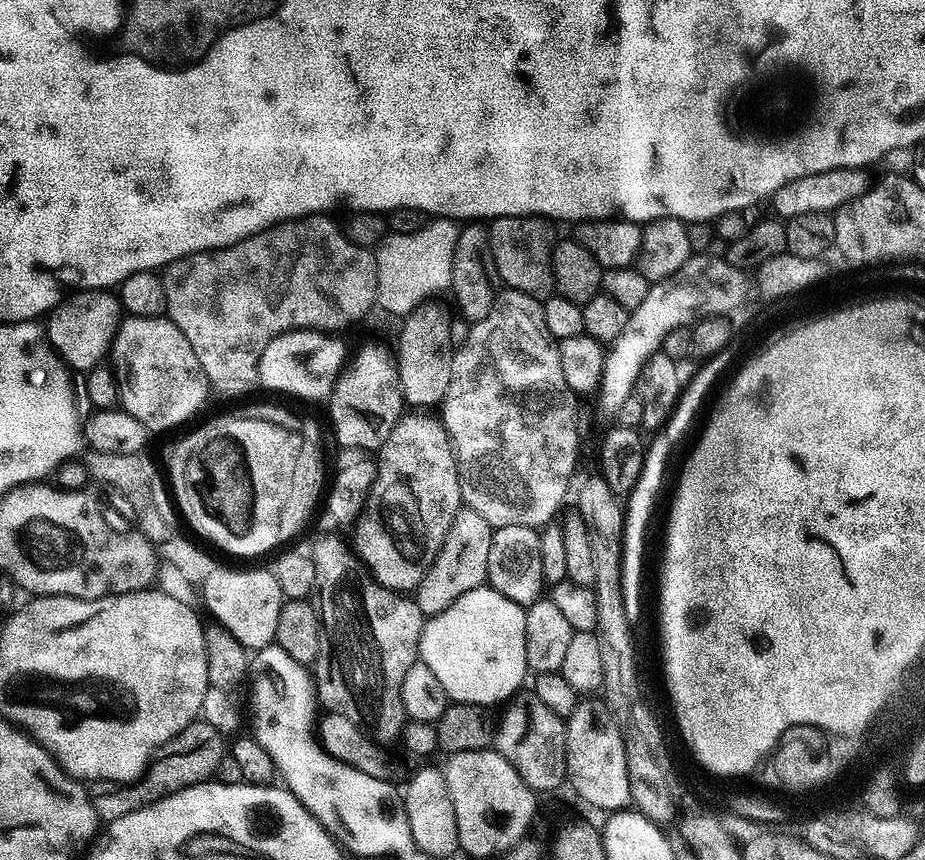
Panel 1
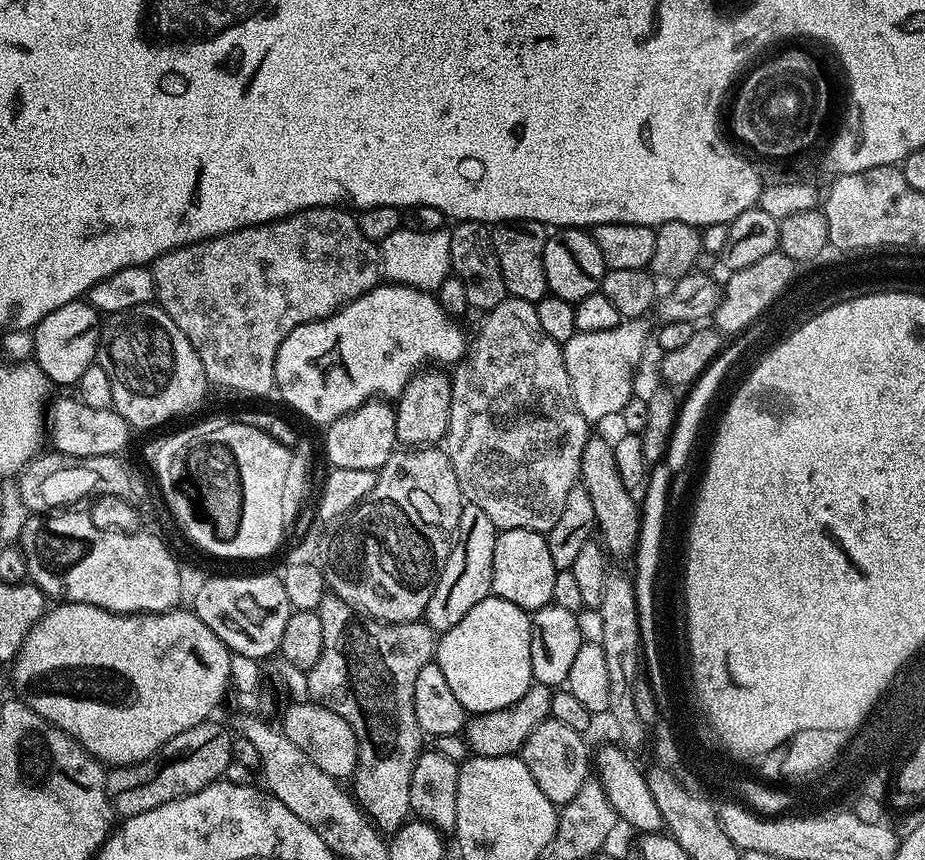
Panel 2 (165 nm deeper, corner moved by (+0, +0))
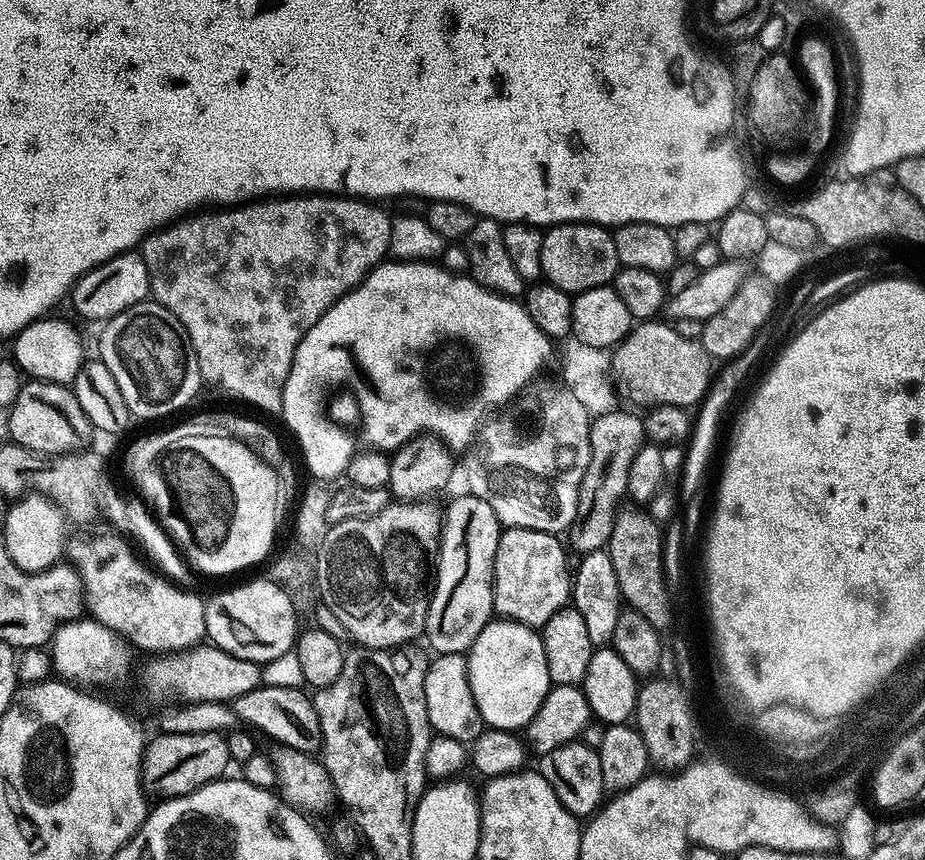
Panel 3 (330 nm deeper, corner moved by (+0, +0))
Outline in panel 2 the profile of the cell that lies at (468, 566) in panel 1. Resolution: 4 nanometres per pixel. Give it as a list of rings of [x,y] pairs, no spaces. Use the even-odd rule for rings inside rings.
[[[465,503],[462,514],[458,518],[456,534],[452,549],[440,572],[438,586],[434,586],[434,594],[426,606],[423,619],[430,625],[433,632],[443,634],[449,632],[478,602],[490,595],[492,590],[492,567],[494,566],[494,542],[498,529],[490,518],[478,506]]]

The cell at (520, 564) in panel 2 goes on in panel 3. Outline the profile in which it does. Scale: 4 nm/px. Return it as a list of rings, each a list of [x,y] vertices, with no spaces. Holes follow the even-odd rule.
[[[504,528],[501,531],[492,575],[492,606],[497,617],[517,620],[527,628],[540,630],[546,621],[558,614],[558,610],[566,607],[572,594],[573,573],[568,567],[568,552],[560,545],[560,540],[559,535],[525,528]]]

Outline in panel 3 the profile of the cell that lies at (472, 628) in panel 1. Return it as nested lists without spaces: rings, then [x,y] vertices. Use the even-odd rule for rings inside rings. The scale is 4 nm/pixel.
[[[496,618],[486,625],[482,634],[478,634],[478,638],[466,653],[466,659],[470,690],[474,694],[474,702],[482,714],[485,725],[488,728],[503,728],[505,730],[527,729],[534,714],[538,714],[538,706],[542,706],[548,689],[553,687],[550,670],[546,666],[543,635],[537,629],[519,624],[517,620]]]

